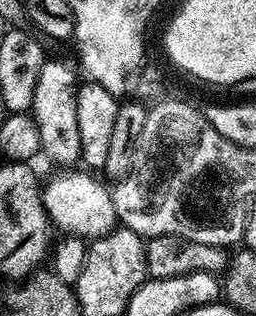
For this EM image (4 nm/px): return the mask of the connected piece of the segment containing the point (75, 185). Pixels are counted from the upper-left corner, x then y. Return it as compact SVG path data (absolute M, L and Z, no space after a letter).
M63 168L42 187L43 207L52 227L84 240L94 240L116 229L117 219L110 189L98 182L94 173L83 168Z

